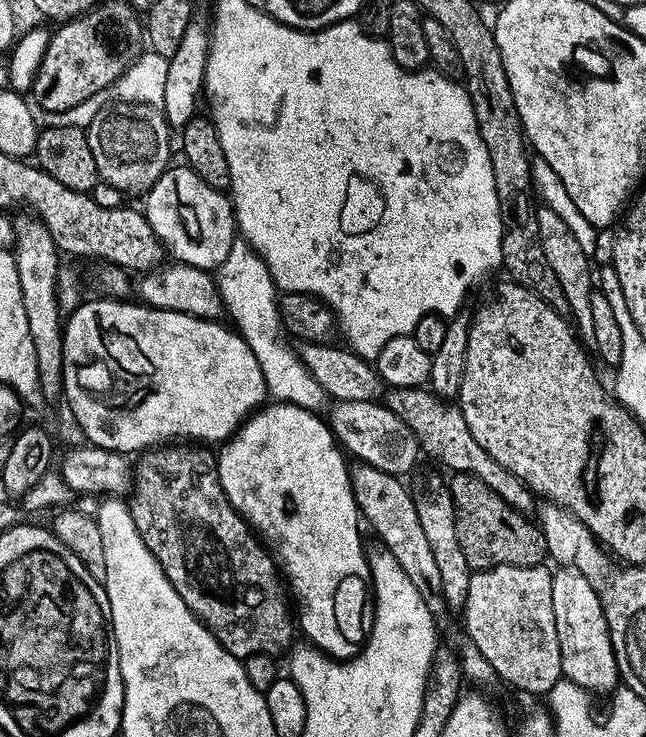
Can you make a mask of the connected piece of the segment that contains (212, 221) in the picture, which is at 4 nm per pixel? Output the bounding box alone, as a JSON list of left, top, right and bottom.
[142,166,238,270]

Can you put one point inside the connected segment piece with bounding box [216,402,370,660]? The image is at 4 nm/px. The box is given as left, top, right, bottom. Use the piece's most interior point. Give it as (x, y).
(282, 469)

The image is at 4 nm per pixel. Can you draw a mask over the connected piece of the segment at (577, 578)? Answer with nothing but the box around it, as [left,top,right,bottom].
[551,566,620,696]

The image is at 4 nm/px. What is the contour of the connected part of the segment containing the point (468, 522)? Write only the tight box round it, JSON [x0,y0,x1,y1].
[446,472,548,568]

